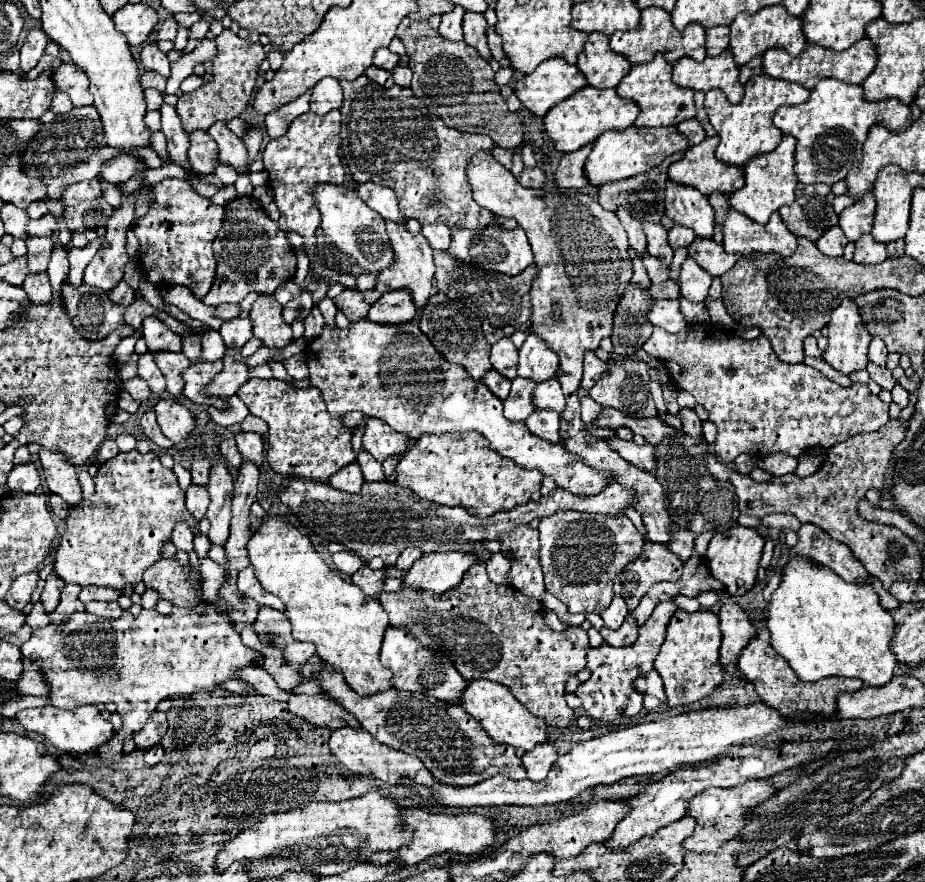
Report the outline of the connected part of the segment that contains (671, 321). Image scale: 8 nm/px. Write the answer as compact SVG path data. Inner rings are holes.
M656 300L646 318L652 326L660 326L666 332L678 332L686 328L686 320L680 312L678 300Z

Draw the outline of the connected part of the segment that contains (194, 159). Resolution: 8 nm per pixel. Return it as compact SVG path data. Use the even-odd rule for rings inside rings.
M196 130L190 134L190 148L188 148L188 160L196 174L206 176L212 174L218 164L218 148L214 140L208 136L208 132Z

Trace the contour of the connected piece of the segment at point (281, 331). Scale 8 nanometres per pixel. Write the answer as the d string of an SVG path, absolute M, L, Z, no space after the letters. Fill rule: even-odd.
M258 296L252 304L250 320L254 336L262 340L266 348L284 348L292 342L292 328L282 318L282 306L274 296Z

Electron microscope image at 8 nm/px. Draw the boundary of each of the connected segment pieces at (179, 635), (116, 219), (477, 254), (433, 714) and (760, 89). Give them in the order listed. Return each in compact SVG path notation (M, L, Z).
M202 604L200 608L174 608L174 614L162 616L156 610L142 610L138 616L132 616L128 610L118 620L102 620L98 616L90 616L88 612L76 612L64 624L64 630L56 630L52 624L46 628L38 628L32 632L32 638L22 644L22 654L36 660L42 674L50 682L50 704L62 710L74 710L84 704L118 704L118 712L122 712L122 730L114 734L100 750L102 762L118 762L122 758L122 740L138 732L146 722L142 716L150 716L160 700L170 696L190 694L196 688L212 688L224 680L234 678L238 670L244 666L252 666L254 658L260 652L246 648L240 636L234 632L234 626L214 610L214 606Z
M124 196L122 208L114 210L106 226L104 244L100 252L92 258L92 262L86 266L84 272L84 284L102 288L108 292L114 288L122 276L124 276L124 266L128 262L126 254L126 232L132 226L134 220L134 206L132 198Z
M502 226L500 228L458 230L458 232L454 232L448 254L462 260L462 262L474 264L478 268L494 270L494 272L502 272L502 274L510 274L510 276L520 274L524 268L528 268L534 262L534 254L532 254L532 248L526 240L526 234L520 228L504 230Z
M324 668L316 676L316 680L334 702L338 702L342 708L358 718L366 732L370 732L378 742L394 750L416 754L440 784L474 786L496 774L512 780L526 778L526 770L518 760L514 748L506 744L494 744L494 740L482 730L482 726L474 718L464 712L462 706L430 704L426 694L400 692L396 688L362 698L354 694L350 686L346 686L340 672L334 672L330 668Z
M764 74L754 76L746 84L744 100L736 106L728 102L728 98L724 96L722 90L706 92L704 106L708 112L708 120L710 120L712 128L716 130L716 134L720 136L716 158L730 166L744 166L750 158L774 150L782 140L782 132L772 124L774 112L780 106L802 104L808 100L808 96L810 96L810 92L806 88L792 84L792 82L784 82L784 80L772 80L770 76L764 76Z

